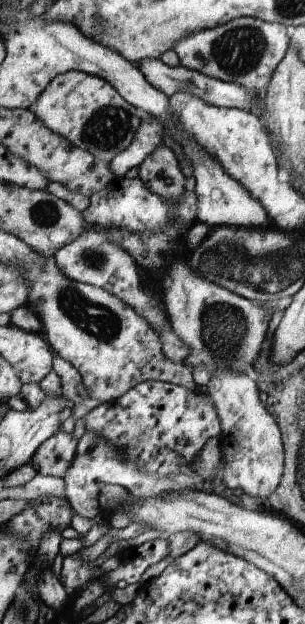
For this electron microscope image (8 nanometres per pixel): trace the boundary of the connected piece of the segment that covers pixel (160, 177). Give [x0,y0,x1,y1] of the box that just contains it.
[139,146,183,202]

